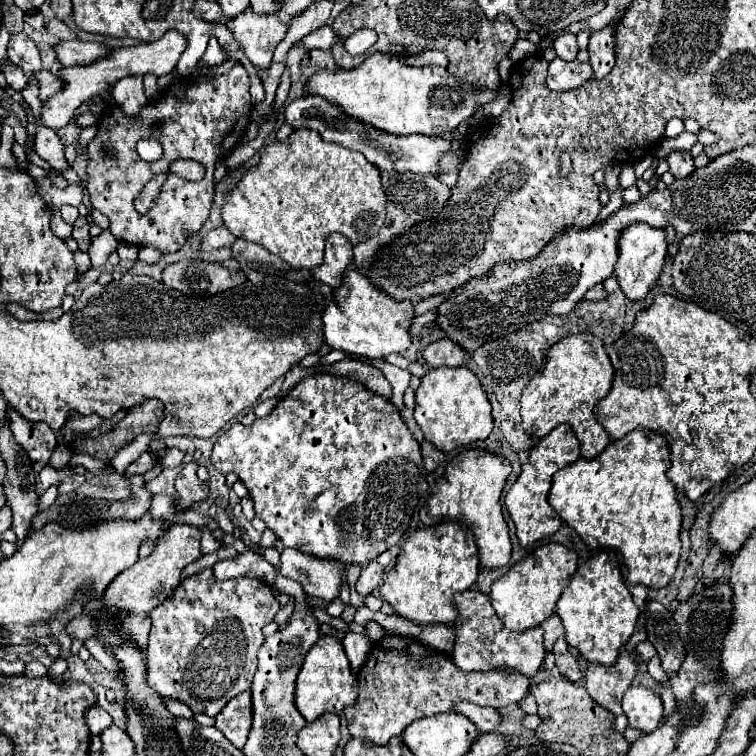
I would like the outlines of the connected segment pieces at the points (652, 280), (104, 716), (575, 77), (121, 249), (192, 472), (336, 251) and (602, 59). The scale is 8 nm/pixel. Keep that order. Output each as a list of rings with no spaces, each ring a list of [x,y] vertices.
[[[644,222],[630,226],[626,234],[622,234],[622,242],[618,242],[618,262],[614,266],[614,274],[618,276],[622,292],[630,300],[644,300],[648,292],[658,284],[662,268],[668,258],[668,242],[666,232],[660,228],[650,228]]]
[[[96,704],[84,712],[84,720],[90,728],[90,734],[100,734],[106,726],[112,724],[112,716],[102,706],[96,706]]]
[[[554,58],[548,66],[548,88],[556,92],[564,92],[570,88],[582,86],[586,80],[592,78],[590,64],[582,64],[578,60],[566,62],[562,58]]]
[[[120,242],[120,246],[118,246],[116,252],[120,254],[122,260],[136,262],[136,258],[138,258],[138,246],[136,244],[130,244],[130,242]]]
[[[188,462],[180,474],[176,476],[176,490],[178,490],[178,508],[188,508],[192,502],[204,500],[208,496],[208,488],[206,484],[200,482],[200,478],[196,476],[198,464],[196,462]]]
[[[330,234],[326,238],[324,262],[312,270],[312,276],[324,284],[338,286],[342,282],[342,272],[354,262],[352,242],[342,234]]]
[[[620,18],[614,24],[592,32],[592,36],[590,36],[590,46],[588,46],[590,64],[594,68],[594,78],[598,78],[598,80],[602,80],[614,66],[614,46],[616,46],[614,34],[616,34],[618,22],[620,22]]]

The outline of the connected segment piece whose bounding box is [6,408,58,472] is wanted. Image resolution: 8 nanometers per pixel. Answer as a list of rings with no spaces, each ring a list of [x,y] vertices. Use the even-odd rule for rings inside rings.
[[[8,408],[6,418],[10,418],[10,430],[16,442],[30,456],[34,472],[40,472],[50,462],[50,456],[58,444],[56,434],[50,426],[46,426],[46,422],[30,422],[22,418],[22,414],[16,414],[14,408]]]

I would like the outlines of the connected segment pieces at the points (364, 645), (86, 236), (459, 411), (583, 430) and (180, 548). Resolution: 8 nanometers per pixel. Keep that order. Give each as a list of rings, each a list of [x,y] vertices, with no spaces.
[[[348,632],[342,640],[344,644],[344,650],[346,650],[346,656],[352,664],[352,670],[358,672],[362,668],[362,662],[366,658],[366,654],[370,652],[370,646],[372,646],[372,640],[366,636],[366,634],[356,634],[356,632]]]
[[[78,217],[73,225],[72,237],[77,241],[79,250],[87,252],[88,246],[91,242],[91,236],[89,233],[89,224],[84,217]]]
[[[466,366],[434,368],[422,378],[420,388],[416,390],[414,420],[422,428],[424,438],[442,452],[450,452],[476,440],[486,440],[494,428],[492,404],[476,374]]]
[[[574,334],[556,342],[546,356],[548,360],[542,374],[530,380],[522,390],[522,428],[532,438],[540,440],[550,434],[558,424],[568,424],[580,440],[582,456],[588,460],[596,458],[610,442],[610,436],[598,424],[592,412],[594,404],[602,400],[612,388],[614,368],[604,350],[604,342],[594,334]]]
[[[174,524],[164,532],[162,538],[158,538],[150,556],[138,558],[134,566],[120,572],[108,584],[108,588],[104,590],[102,602],[106,606],[112,606],[128,614],[138,614],[138,612],[150,614],[170,594],[170,590],[178,586],[184,566],[198,560],[200,556],[202,556],[200,554],[200,530],[188,524]]]

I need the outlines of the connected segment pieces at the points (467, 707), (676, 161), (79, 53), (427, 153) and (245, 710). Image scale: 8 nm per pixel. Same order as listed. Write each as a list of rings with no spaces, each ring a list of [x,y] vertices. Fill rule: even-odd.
[[[458,702],[456,712],[470,718],[476,724],[476,728],[482,730],[482,732],[492,732],[502,722],[502,714],[496,708],[478,706],[478,704],[472,704],[472,702]]]
[[[672,152],[666,160],[670,164],[670,172],[674,178],[688,178],[696,170],[690,152]]]
[[[68,40],[68,42],[56,44],[54,52],[64,66],[76,66],[76,64],[88,64],[96,58],[104,58],[110,52],[110,48],[98,42]]]
[[[304,96],[296,98],[288,104],[284,110],[284,120],[294,130],[296,128],[308,128],[316,130],[326,142],[336,142],[340,146],[346,146],[350,150],[362,152],[376,168],[380,170],[410,170],[418,174],[438,174],[438,158],[444,150],[450,148],[450,142],[444,138],[430,138],[430,136],[392,136],[382,130],[374,130],[372,126],[362,126],[360,122],[354,122],[346,118],[336,106],[330,106],[324,98]]]
[[[244,692],[216,716],[216,728],[236,746],[242,748],[250,730],[250,692]]]

